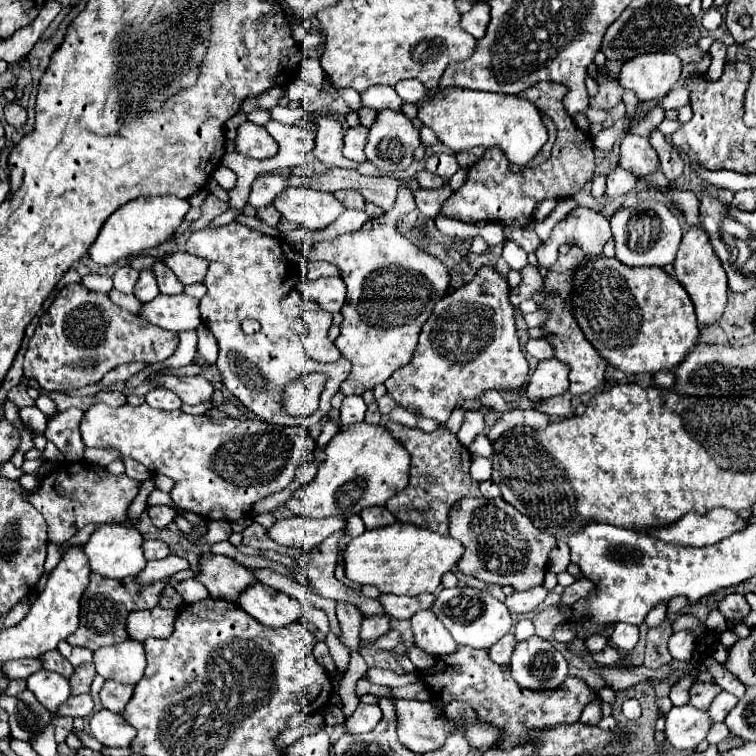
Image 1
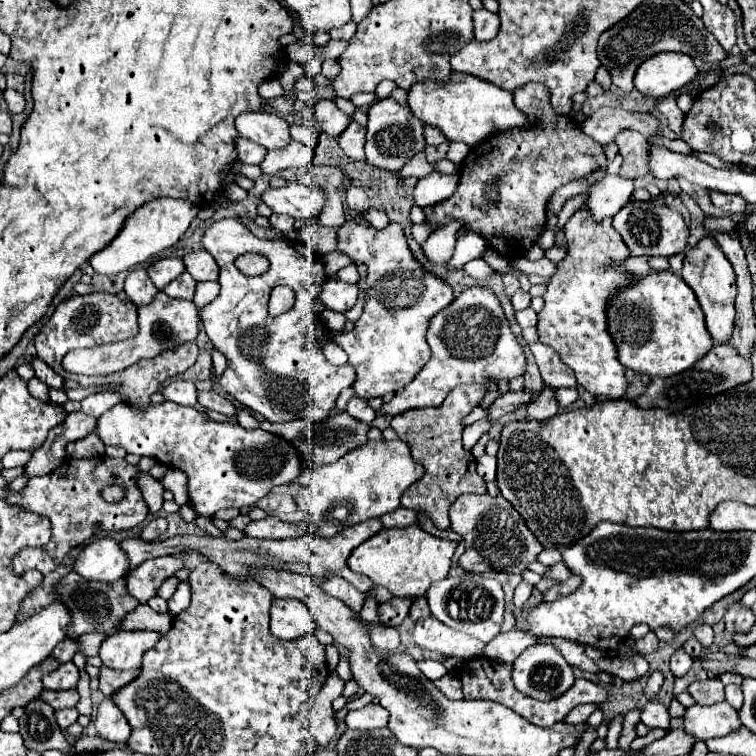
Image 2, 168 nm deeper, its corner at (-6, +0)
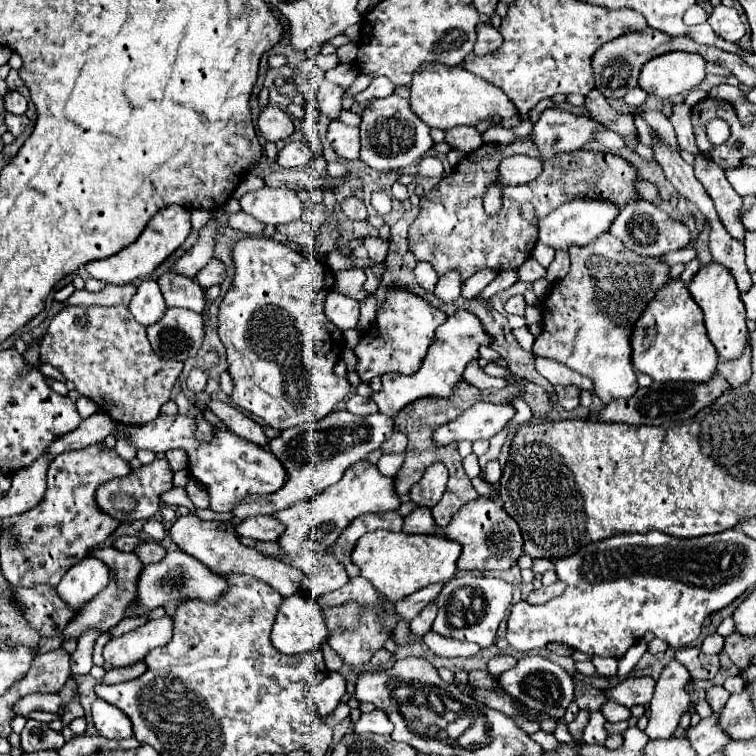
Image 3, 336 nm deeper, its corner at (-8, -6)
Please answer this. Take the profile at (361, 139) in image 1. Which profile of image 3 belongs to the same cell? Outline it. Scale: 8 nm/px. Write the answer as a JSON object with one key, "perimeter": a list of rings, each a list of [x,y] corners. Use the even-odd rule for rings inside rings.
{"perimeter":[[[339,120],[329,124],[327,140],[331,142],[333,150],[345,158],[345,160],[357,160],[359,158],[359,128],[347,126]]]}

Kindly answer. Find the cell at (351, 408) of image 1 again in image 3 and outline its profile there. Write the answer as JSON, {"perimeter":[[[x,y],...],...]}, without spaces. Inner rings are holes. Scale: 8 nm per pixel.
{"perimeter":[[[353,394],[347,400],[347,410],[357,416],[367,416],[367,414],[375,414],[377,406],[375,406],[375,402],[371,402],[371,398],[361,398],[359,394]]]}

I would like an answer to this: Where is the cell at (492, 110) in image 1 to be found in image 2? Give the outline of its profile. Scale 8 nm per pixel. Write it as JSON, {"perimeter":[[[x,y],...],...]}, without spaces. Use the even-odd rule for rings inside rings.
{"perimeter":[[[451,72],[449,80],[445,82],[435,82],[435,80],[415,82],[407,94],[409,94],[407,106],[419,120],[439,128],[447,136],[447,140],[461,140],[469,146],[483,142],[497,128],[509,130],[527,124],[525,114],[519,112],[517,106],[513,104],[513,92],[503,90],[491,84],[489,80],[471,74]]]}

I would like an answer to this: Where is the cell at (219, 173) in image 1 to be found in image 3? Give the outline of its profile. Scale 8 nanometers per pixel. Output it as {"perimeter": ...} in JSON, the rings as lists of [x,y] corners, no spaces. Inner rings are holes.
{"perimeter":[[[245,174],[241,184],[237,186],[237,190],[233,192],[233,198],[239,200],[245,192],[251,192],[251,190],[257,190],[263,188],[263,180],[259,176],[251,176],[251,174]]]}

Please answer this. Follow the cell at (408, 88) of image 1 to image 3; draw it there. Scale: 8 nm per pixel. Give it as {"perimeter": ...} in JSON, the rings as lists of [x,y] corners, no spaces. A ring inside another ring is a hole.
{"perimeter":[[[375,78],[367,90],[363,90],[361,94],[355,96],[355,102],[357,104],[367,104],[369,100],[375,100],[375,98],[387,98],[387,96],[393,94],[393,90],[395,90],[395,86],[393,86],[391,80]]]}

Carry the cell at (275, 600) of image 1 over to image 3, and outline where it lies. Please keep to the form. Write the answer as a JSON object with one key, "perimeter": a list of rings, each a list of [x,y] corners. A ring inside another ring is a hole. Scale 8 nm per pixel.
{"perimeter":[[[293,594],[283,600],[277,612],[277,620],[271,630],[271,642],[273,646],[283,654],[303,654],[309,650],[321,648],[321,644],[327,640],[327,628],[323,620],[323,612],[315,598],[311,594]]]}

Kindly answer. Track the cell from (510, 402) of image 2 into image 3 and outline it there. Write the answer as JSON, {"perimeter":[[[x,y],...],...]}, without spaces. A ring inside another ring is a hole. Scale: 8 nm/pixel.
{"perimeter":[[[475,404],[467,408],[459,418],[447,422],[439,430],[435,430],[435,442],[445,446],[449,442],[461,440],[489,440],[497,432],[501,432],[507,422],[515,416],[515,408],[511,404]]]}

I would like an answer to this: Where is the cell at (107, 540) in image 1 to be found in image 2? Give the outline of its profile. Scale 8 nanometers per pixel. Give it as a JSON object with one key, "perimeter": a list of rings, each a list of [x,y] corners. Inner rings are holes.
{"perimeter":[[[101,538],[93,540],[79,552],[73,562],[73,572],[85,580],[113,582],[129,572],[129,564],[125,560],[125,552],[119,548],[119,542],[113,538]]]}

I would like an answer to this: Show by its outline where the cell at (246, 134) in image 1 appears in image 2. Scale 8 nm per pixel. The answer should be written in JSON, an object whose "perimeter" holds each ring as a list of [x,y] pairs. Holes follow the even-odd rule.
{"perimeter":[[[267,110],[245,112],[237,116],[235,126],[239,136],[265,146],[267,150],[285,148],[285,144],[289,144],[291,140],[287,120],[275,112],[267,112]]]}

